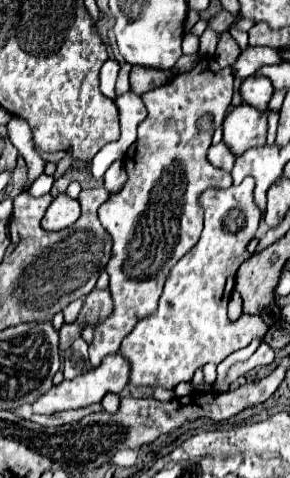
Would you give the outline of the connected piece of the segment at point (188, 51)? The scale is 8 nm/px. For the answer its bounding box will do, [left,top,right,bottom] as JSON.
[182,33,200,55]

